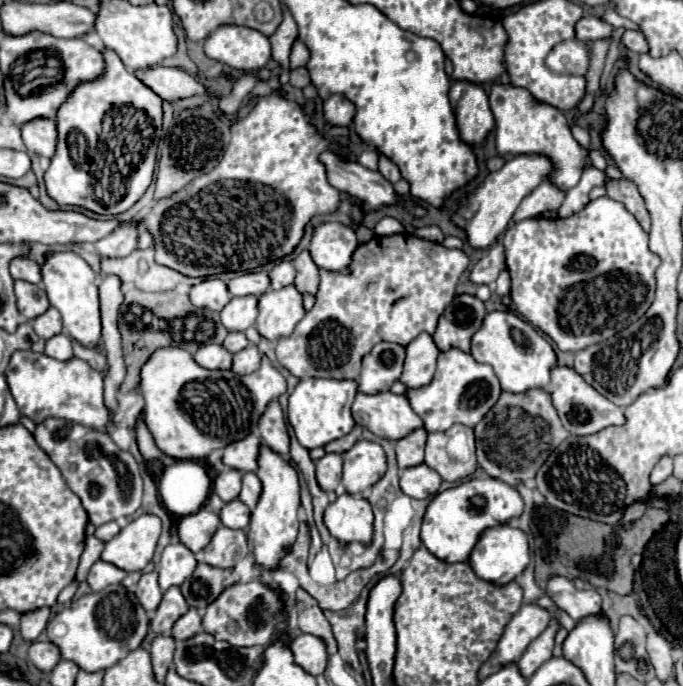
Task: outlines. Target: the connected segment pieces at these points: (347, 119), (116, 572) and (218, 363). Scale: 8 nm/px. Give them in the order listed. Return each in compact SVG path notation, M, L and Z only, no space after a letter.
M334 94L324 100L324 118L334 126L350 126L354 112L354 104L342 94Z
M98 560L92 568L90 568L90 574L88 574L88 584L92 590L102 590L110 584L120 584L122 580L126 578L126 572L116 568L114 564L110 562L104 562L104 560Z
M204 344L194 354L194 360L210 370L230 370L232 368L232 354L220 344Z

